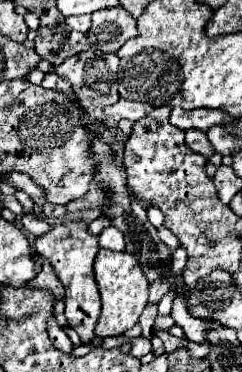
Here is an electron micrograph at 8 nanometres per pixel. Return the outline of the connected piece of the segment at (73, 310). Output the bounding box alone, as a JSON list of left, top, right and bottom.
[33,220,101,342]

